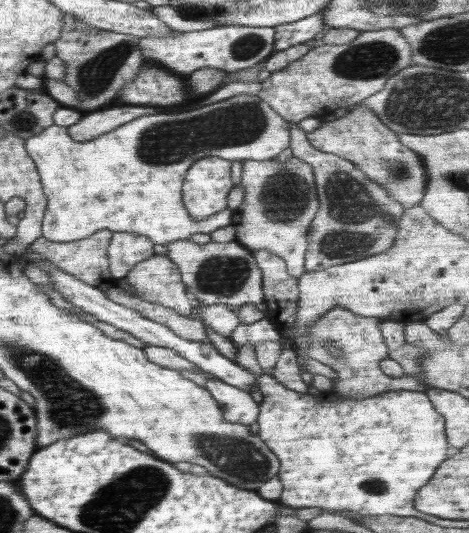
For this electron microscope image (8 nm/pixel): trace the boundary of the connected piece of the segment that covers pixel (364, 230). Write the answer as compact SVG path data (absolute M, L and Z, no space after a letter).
M289 122L289 127L293 156L313 167L319 201L317 216L309 225L305 270L321 271L327 267L352 263L384 253L392 247L405 209L391 196L387 196L385 189L367 179L355 163L315 149L297 123Z

